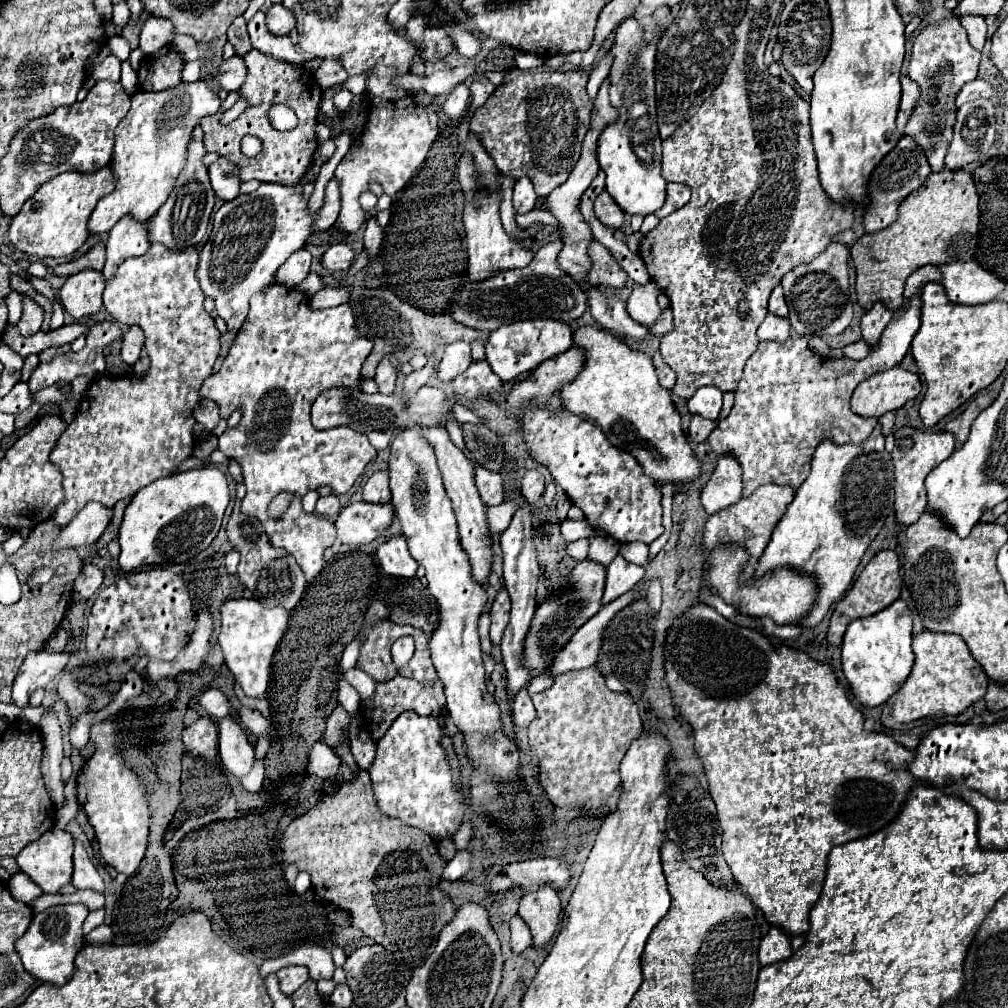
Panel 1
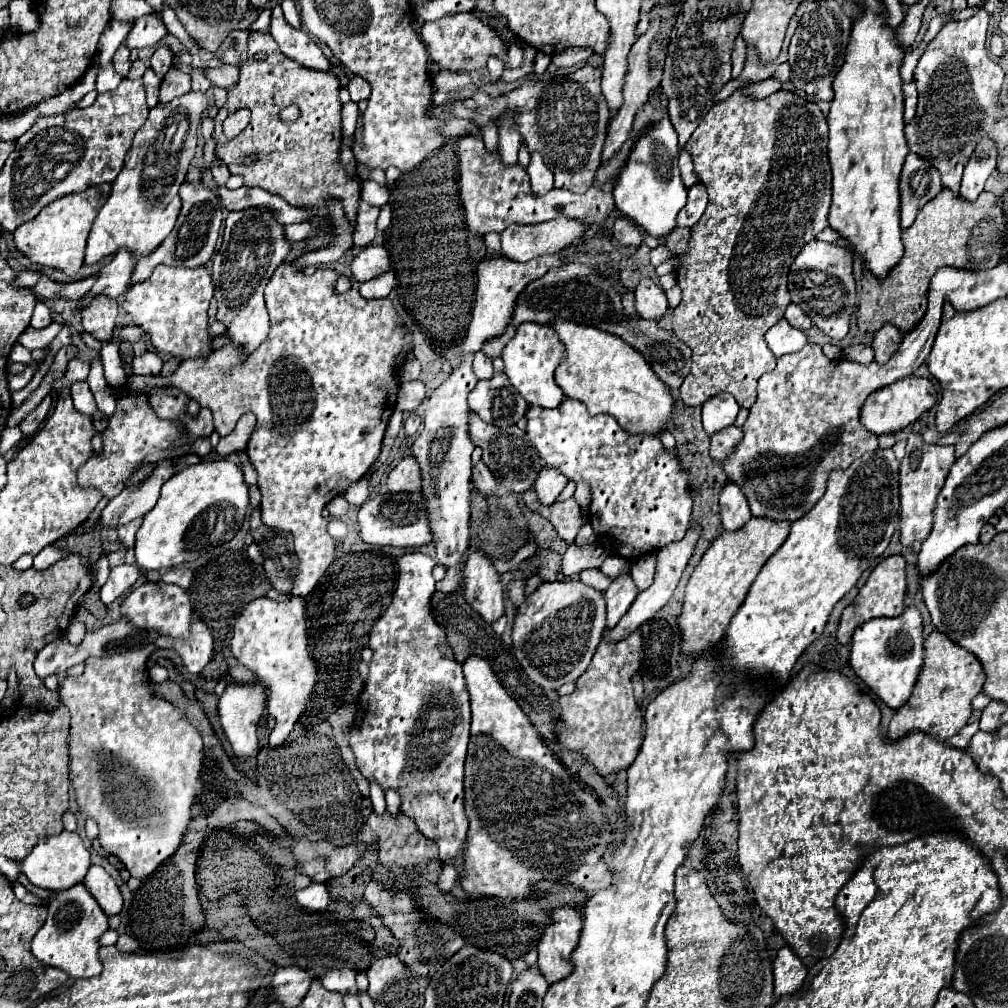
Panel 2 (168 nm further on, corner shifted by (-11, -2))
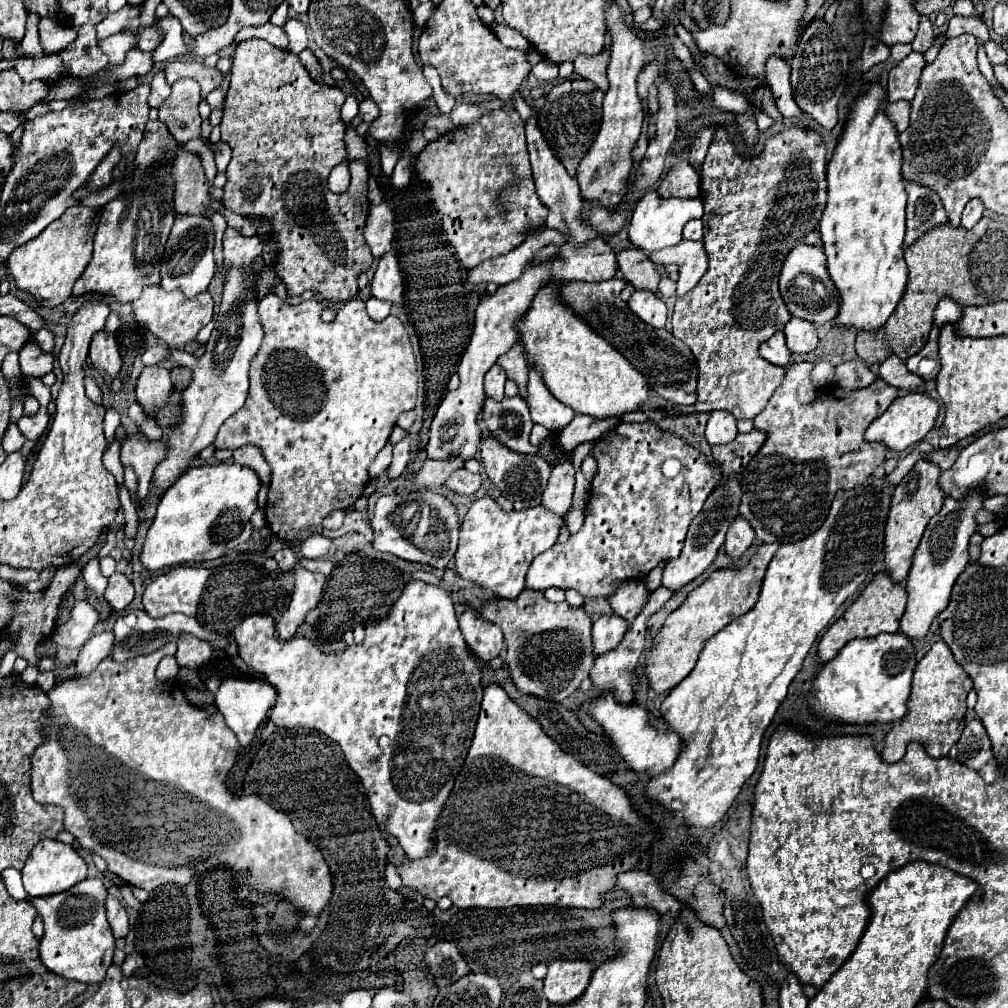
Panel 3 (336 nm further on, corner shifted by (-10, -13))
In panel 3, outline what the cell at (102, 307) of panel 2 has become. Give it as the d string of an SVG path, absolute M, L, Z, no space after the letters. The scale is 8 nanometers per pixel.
M99 331L89 347L89 361L91 365L99 371L99 373L107 373L111 377L119 375L121 369L121 355L119 355L119 347L117 341L111 333Z

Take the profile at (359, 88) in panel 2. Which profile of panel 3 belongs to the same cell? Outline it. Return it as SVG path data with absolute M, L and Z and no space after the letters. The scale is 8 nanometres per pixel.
M365 99L359 105L359 113L361 113L363 121L367 121L367 123L371 123L371 121L375 121L379 117L379 109L377 109L377 105L371 99Z

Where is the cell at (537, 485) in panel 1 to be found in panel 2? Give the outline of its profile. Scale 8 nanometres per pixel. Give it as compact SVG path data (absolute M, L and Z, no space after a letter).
M542 468L538 474L538 480L534 484L534 490L538 494L538 500L548 506L558 498L558 494L562 492L562 488L566 484L568 484L568 480L560 472L556 472L552 468Z

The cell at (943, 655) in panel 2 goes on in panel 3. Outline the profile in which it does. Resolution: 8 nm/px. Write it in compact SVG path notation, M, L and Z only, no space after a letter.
M937 641L915 667L911 693L907 701L907 713L887 733L881 759L885 763L897 763L911 741L921 743L929 757L945 757L961 737L965 725L963 719L967 713L967 693L971 689L973 683L969 675L963 671L961 665L957 665L949 647L943 641Z

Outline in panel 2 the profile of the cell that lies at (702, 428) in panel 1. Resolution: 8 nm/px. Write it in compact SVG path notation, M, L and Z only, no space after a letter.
M728 426L724 430L718 430L716 434L710 436L710 454L712 458L716 458L718 462L722 458L726 458L730 454L730 450L734 448L734 442L742 438L742 428L736 426Z

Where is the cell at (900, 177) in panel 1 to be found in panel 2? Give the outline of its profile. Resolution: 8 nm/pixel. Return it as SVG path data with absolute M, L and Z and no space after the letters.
M910 152L900 174L900 226L910 228L918 210L942 190L940 172Z

